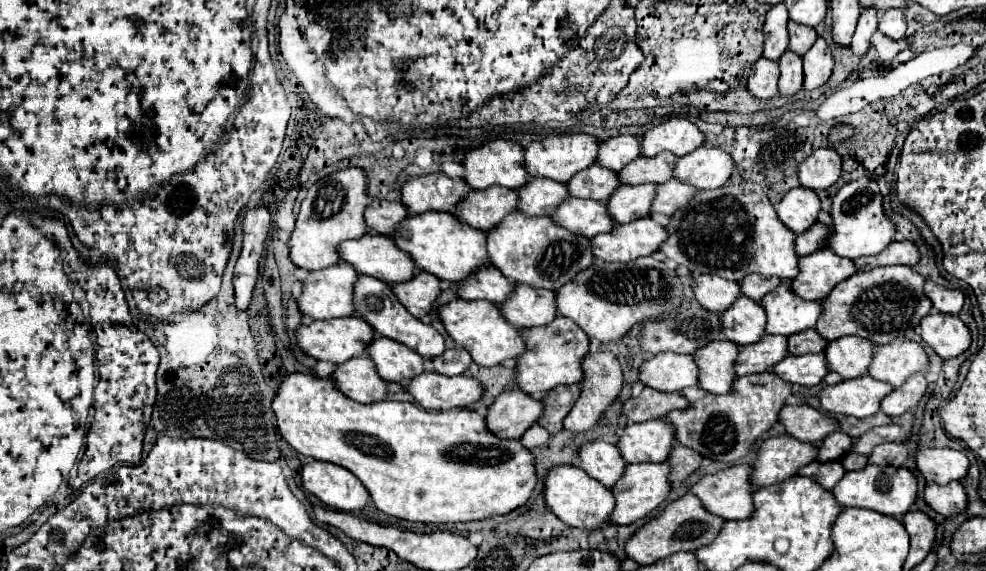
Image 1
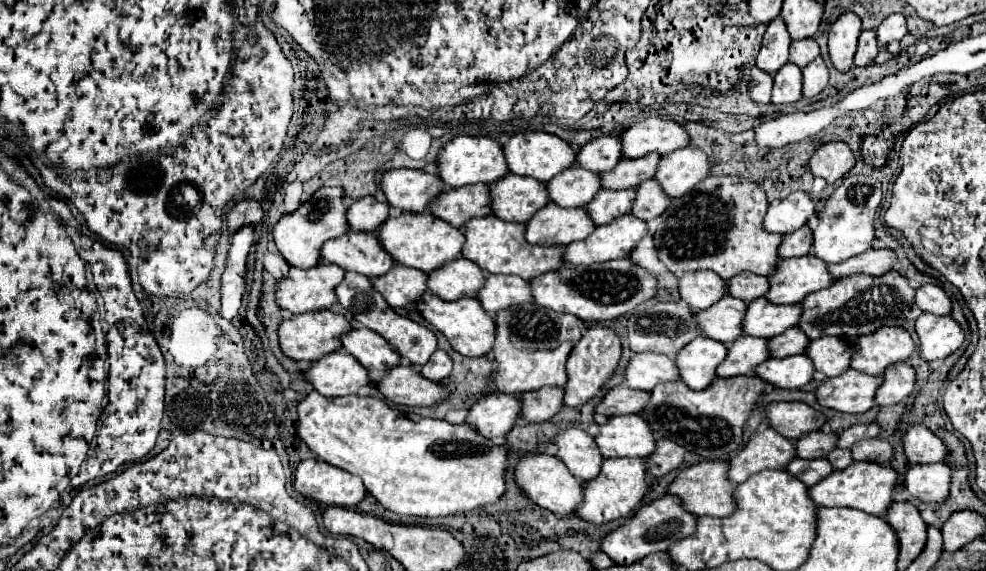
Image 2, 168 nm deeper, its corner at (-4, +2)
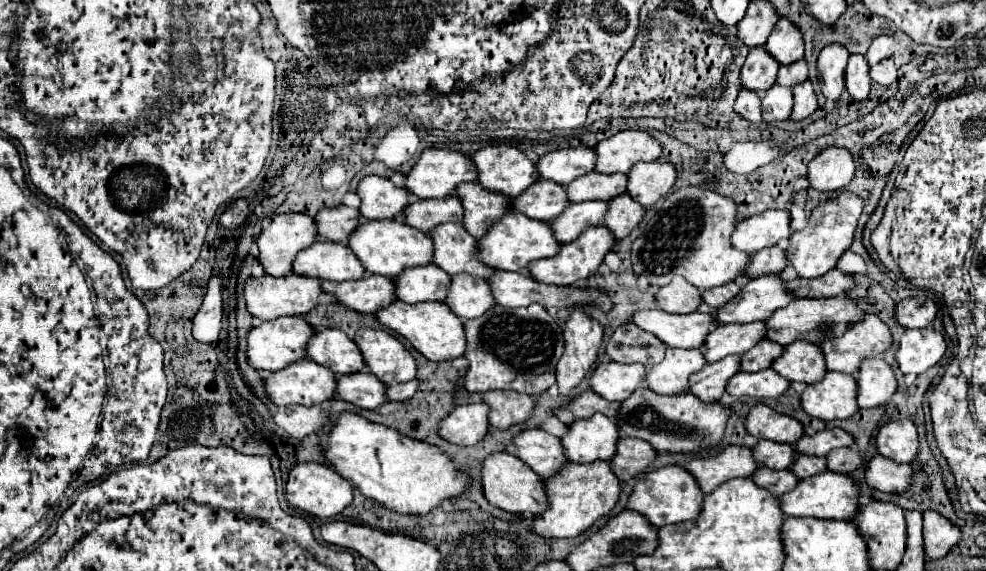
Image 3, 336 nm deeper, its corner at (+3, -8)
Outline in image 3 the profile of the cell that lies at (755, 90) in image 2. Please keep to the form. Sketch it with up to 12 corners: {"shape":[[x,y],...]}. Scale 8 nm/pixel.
{"shape":[[741,89],[735,111],[751,123],[761,123],[761,97]]}

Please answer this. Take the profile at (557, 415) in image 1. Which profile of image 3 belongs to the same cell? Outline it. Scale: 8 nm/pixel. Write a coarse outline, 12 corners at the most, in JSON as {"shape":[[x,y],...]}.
{"shape":[[491,391],[489,423],[509,429],[533,415],[535,399],[515,391]]}

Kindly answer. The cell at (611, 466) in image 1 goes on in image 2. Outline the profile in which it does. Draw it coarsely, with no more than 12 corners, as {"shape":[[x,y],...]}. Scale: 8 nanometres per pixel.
{"shape":[[566,429],[552,441],[556,457],[580,481],[600,473],[604,457],[592,435]]}

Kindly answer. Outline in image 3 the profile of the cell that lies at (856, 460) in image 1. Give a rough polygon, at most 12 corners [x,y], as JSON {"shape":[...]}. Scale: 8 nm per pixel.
{"shape":[[825,457],[799,459],[791,471],[801,479],[827,471]]}

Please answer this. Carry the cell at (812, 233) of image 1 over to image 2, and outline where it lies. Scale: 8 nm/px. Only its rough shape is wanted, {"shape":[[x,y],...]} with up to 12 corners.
{"shape":[[808,227],[782,237],[778,253],[786,257],[808,255],[812,233]]}

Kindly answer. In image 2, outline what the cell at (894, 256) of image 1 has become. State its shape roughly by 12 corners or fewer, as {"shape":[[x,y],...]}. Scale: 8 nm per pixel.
{"shape":[[868,249],[838,265],[828,265],[834,279],[856,273],[882,275],[896,261],[888,249]]}

